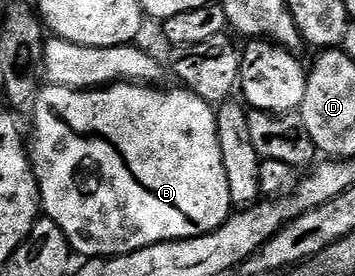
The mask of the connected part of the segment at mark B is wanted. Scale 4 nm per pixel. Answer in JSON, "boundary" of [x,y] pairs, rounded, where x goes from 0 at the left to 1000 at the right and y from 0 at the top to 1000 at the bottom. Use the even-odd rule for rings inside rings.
{"boundary":[[[330,297],[330,301],[324,301],[324,308],[318,308],[318,312],[293,312],[293,315],[287,315],[287,319],[282,319],[282,322],[276,322],[276,326],[208,326],[208,322],[206,322],[206,319],[183,319],[183,315],[180,315],[180,312],[149,312],[149,308],[141,308],[141,304],[132,304],[132,308],[124,308],[124,312],[121,312],[121,315],[118,315],[118,322],[113,322],[113,330],[110,330],[110,344],[107,344],[107,348],[101,348],[101,351],[99,351],[99,377],[96,377],[96,384],[90,384],[90,388],[85,388],[85,399],[82,399],[82,413],[87,413],[87,428],[90,428],[90,435],[93,435],[93,438],[99,438],[99,504],[93,504],[93,507],[90,507],[90,514],[87,514],[87,504],[85,504],[85,514],[82,514],[82,569],[85,569],[85,580],[87,580],[87,609],[90,609],[90,616],[96,616],[96,620],[99,620],[99,649],[101,649],[101,652],[104,652],[104,667],[107,667],[107,670],[110,670],[110,725],[113,725],[113,736],[115,736],[115,761],[118,761],[118,772],[121,772],[121,775],[124,775],[124,779],[130,779],[130,786],[135,786],[135,790],[146,790],[146,797],[152,797],[152,804],[155,804],[155,808],[158,808],[158,812],[161,812],[161,826],[172,826],[172,841],[183,841],[183,855],[186,855],[186,859],[189,859],[189,880],[192,880],[192,884],[197,884],[197,891],[200,891],[200,899],[203,899],[203,909],[208,909],[208,917],[211,917],[211,920],[214,920],[214,924],[223,924],[223,920],[237,920],[237,924],[234,924],[234,928],[231,928],[231,931],[234,931],[234,935],[237,935],[237,938],[245,938],[245,942],[254,942],[254,938],[259,938],[259,935],[327,935],[327,928],[330,928],[330,924],[332,924],[332,920],[372,920],[372,917],[375,917],[375,913],[386,913],[386,909],[389,909],[389,906],[394,906],[394,902],[397,902],[397,899],[408,899],[408,895],[411,895],[411,891],[428,891],[428,888],[431,888],[431,884],[442,884],[442,880],[445,880],[445,877],[496,877],[496,873],[499,873],[499,870],[521,870],[521,866],[524,866],[524,862],[552,862],[552,859],[555,859],[555,855],[577,855],[577,851],[580,851],[580,848],[586,848],[586,844],[589,844],[589,841],[600,841],[600,837],[603,837],[603,833],[608,833],[608,830],[611,830],[611,826],[623,826],[623,822],[625,822],[625,819],[628,819],[628,815],[634,815],[634,812],[637,812],[637,808],[639,808],[639,797],[642,797],[642,790],[648,790],[648,786],[651,786],[651,779],[654,779],[654,772],[656,772],[656,750],[654,750],[654,743],[651,743],[651,714],[648,714],[648,710],[645,710],[645,638],[634,638],[634,594],[623,594],[623,507],[620,507],[620,504],[617,504],[617,496],[614,496],[614,493],[611,493],[611,435],[608,435],[608,431],[606,431],[606,420],[608,420],[608,409],[611,409],[611,399],[608,399],[608,388],[606,388],[606,384],[603,384],[603,380],[597,380],[597,373],[589,373],[589,370],[580,370],[580,366],[577,366],[577,362],[566,362],[566,348],[555,348],[555,344],[552,344],[552,341],[546,341],[546,337],[544,337],[544,333],[541,333],[541,330],[538,330],[538,326],[530,326],[530,322],[524,322],[524,319],[501,319],[501,322],[504,322],[504,326],[448,326],[448,322],[459,322],[459,319],[439,319],[439,315],[437,315],[437,312],[434,312],[434,308],[425,308],[425,304],[394,304],[394,301],[389,301],[389,297]]]}

